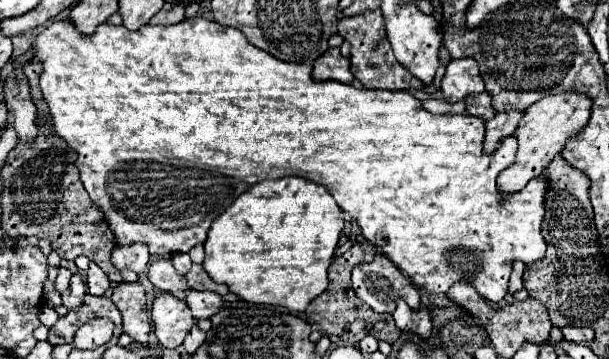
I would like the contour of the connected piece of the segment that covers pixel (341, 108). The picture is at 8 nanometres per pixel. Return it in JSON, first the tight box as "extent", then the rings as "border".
{"extent":[31,16,549,302],"border":[[[203,16],[185,18],[179,24],[169,26],[143,26],[135,32],[127,30],[125,26],[111,26],[107,22],[99,24],[99,28],[93,34],[83,34],[75,28],[75,24],[67,20],[57,20],[51,26],[47,26],[31,44],[33,58],[31,62],[37,62],[43,66],[43,72],[39,76],[39,88],[43,92],[43,98],[49,106],[53,128],[59,138],[63,138],[71,148],[77,152],[75,166],[79,168],[81,182],[85,190],[89,192],[89,198],[93,204],[97,204],[105,220],[111,228],[111,232],[117,238],[117,244],[129,246],[133,242],[141,242],[149,248],[151,254],[165,256],[175,252],[189,252],[195,244],[203,244],[207,238],[207,230],[213,224],[215,218],[219,218],[227,206],[231,206],[247,188],[261,182],[263,178],[283,178],[283,176],[301,176],[311,182],[317,182],[325,186],[339,208],[347,212],[353,220],[357,220],[363,236],[381,252],[391,258],[399,270],[403,270],[415,286],[431,292],[441,294],[447,292],[455,282],[467,280],[473,284],[473,288],[489,302],[501,302],[507,294],[507,282],[511,274],[511,266],[515,260],[521,260],[525,264],[537,262],[545,256],[547,244],[541,236],[541,224],[545,216],[545,196],[549,188],[549,180],[545,176],[537,176],[531,180],[523,192],[515,194],[503,194],[497,188],[497,176],[503,172],[503,168],[509,168],[515,162],[517,152],[517,140],[515,136],[507,136],[499,140],[497,150],[493,154],[483,152],[483,140],[485,140],[485,120],[479,120],[479,116],[469,114],[441,114],[435,116],[423,108],[423,102],[415,98],[409,92],[391,92],[391,90],[367,90],[367,88],[355,88],[351,84],[343,82],[315,82],[311,78],[311,66],[309,64],[289,64],[281,62],[277,58],[271,58],[267,52],[255,48],[247,42],[247,38],[237,28],[227,28],[217,24],[215,20],[207,20]]]}

